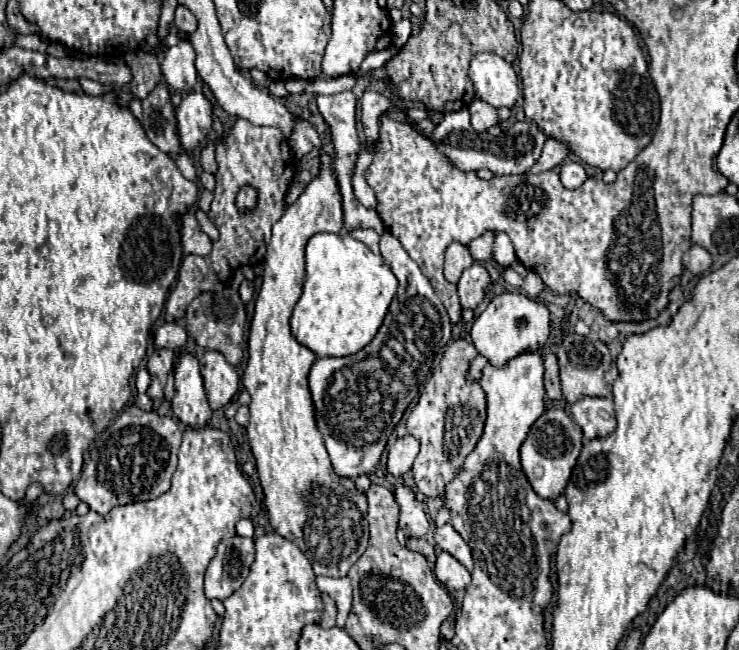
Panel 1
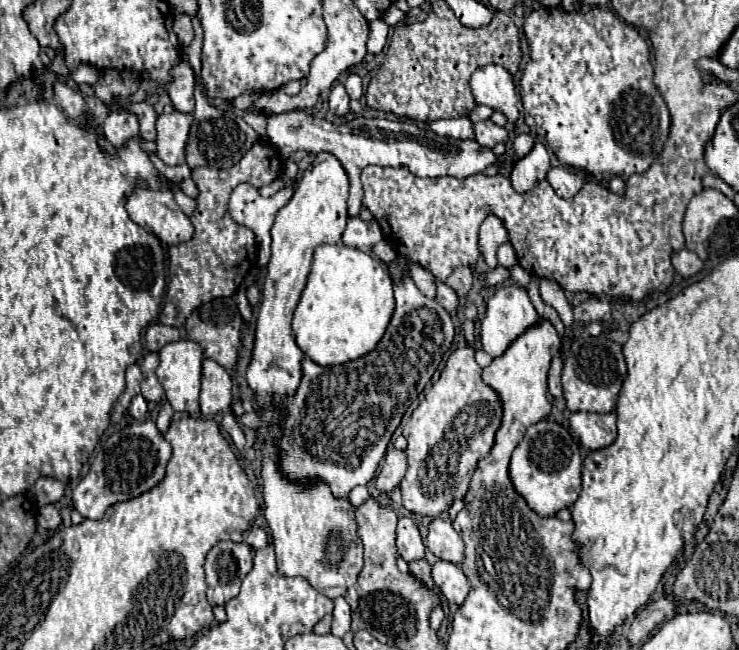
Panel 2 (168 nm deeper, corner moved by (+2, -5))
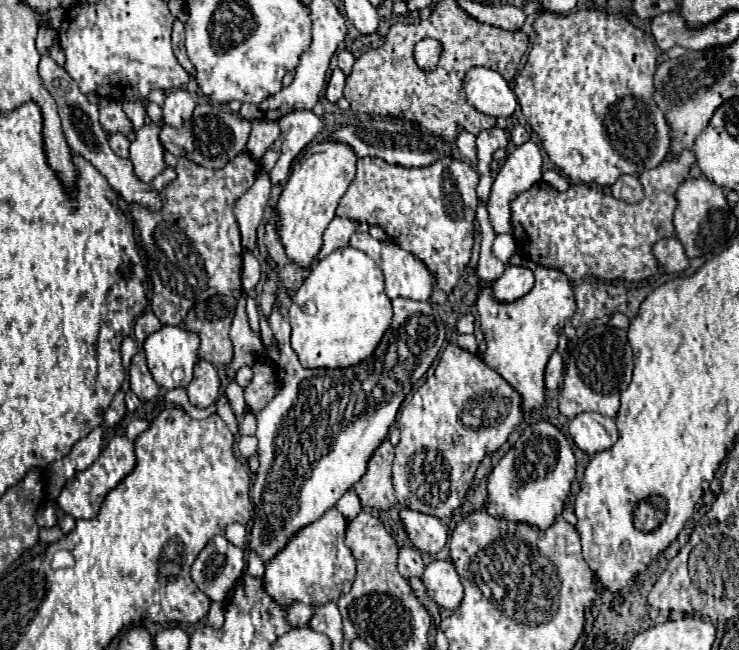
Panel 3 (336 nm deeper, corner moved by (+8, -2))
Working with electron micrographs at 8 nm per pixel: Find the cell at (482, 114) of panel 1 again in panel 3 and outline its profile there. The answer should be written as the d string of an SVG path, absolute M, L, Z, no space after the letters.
M490 128L490 130L484 130L478 138L476 138L476 144L478 144L478 174L480 174L480 184L478 184L478 196L482 200L488 200L490 196L490 162L492 162L492 154L498 150L498 148L506 148L508 144L508 138L506 138L506 132L500 130L500 128Z

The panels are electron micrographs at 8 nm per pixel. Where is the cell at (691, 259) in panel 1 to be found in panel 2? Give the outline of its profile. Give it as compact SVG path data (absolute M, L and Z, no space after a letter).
M682 249L682 251L674 253L672 255L672 265L686 279L692 277L692 275L696 275L696 273L700 273L704 269L704 261L696 253L692 253L688 249Z

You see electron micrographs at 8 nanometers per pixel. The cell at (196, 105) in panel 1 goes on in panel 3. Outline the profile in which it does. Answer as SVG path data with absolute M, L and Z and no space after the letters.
M146 124L136 132L136 140L130 144L130 162L134 164L134 174L142 182L150 182L164 168L164 148L158 142L156 128L160 124Z

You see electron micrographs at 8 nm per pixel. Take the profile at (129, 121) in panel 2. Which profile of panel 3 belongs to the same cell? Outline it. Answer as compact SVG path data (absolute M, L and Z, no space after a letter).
M110 134L108 136L110 140L110 148L116 152L116 156L120 158L128 158L128 148L130 148L130 142L124 134Z

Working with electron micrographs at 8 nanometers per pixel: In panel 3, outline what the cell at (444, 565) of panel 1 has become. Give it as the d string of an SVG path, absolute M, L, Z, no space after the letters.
M434 560L426 566L422 582L428 596L446 610L456 610L462 602L462 584L456 568L448 560Z

